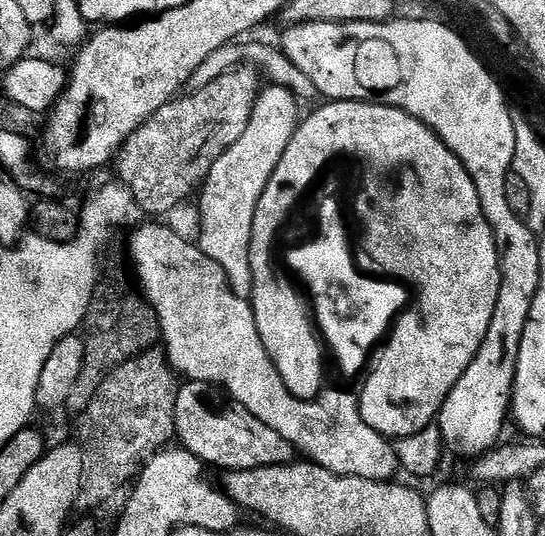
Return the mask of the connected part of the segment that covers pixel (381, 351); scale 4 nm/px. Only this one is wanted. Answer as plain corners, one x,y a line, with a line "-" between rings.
336,100
324,105
324,108
316,107
312,116
302,117
281,162
273,170
261,194
253,218
251,278
275,278
271,276
271,256
267,256
267,228
271,228
271,220
275,220
275,216
283,216
283,212
295,204
295,196
307,188
307,180
315,176
315,168
319,168
331,152
355,152
355,156
371,160
375,168
403,168
403,188
399,188
399,220
403,220
403,228
407,228
411,248
407,248
407,256
391,256
391,252
383,252
383,264
387,264
387,268
399,268
403,276
415,276
415,284
419,284
419,316
415,316
415,324
411,324
411,320
403,320
403,324
399,324
399,332
395,332
395,340
391,340
393,334
381,334
366,353
366,363
371,363
373,370
367,376
365,419
367,425
385,437
412,436
422,428
432,427
445,398
478,354
489,330
489,322
493,322
501,279
499,249
495,247
495,235
481,210
473,178
432,128
400,108
384,104

